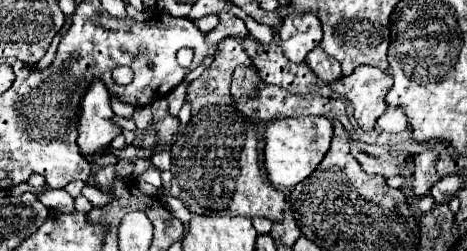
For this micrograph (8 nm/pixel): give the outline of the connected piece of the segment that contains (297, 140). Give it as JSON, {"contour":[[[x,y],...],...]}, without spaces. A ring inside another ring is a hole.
{"contour":[[[323,116],[273,120],[265,132],[265,168],[273,186],[293,188],[303,182],[323,160],[325,152],[329,150],[331,136],[333,124]]]}

